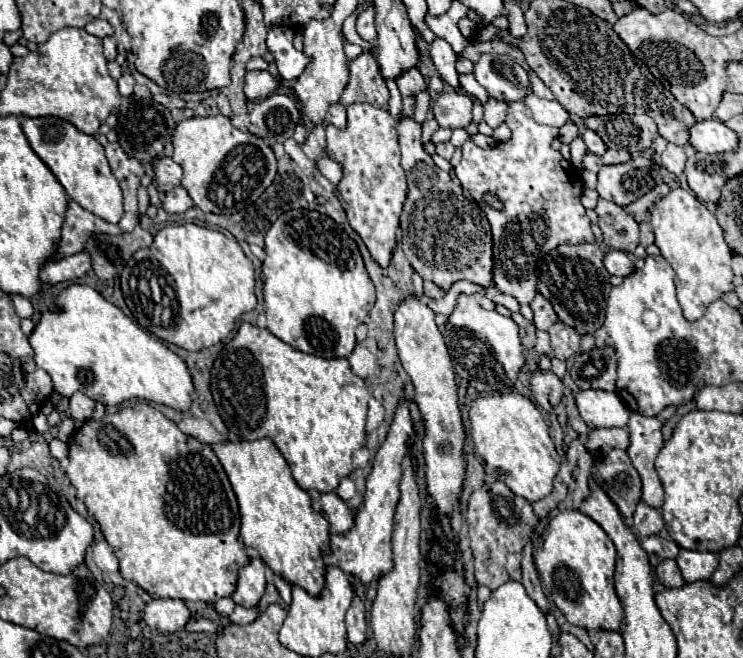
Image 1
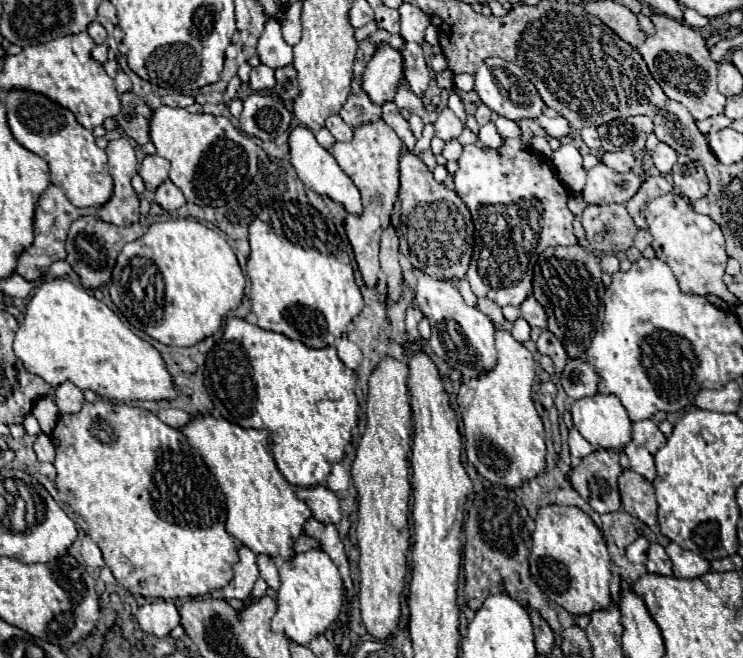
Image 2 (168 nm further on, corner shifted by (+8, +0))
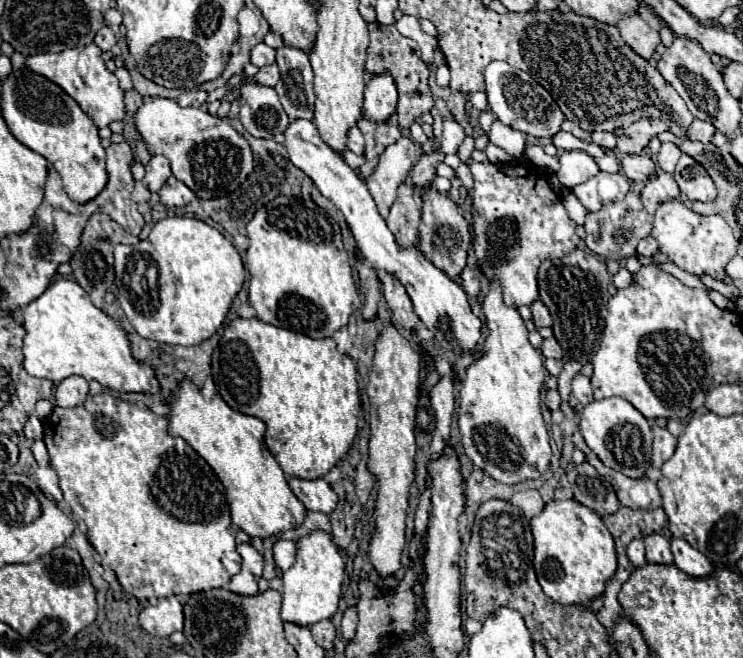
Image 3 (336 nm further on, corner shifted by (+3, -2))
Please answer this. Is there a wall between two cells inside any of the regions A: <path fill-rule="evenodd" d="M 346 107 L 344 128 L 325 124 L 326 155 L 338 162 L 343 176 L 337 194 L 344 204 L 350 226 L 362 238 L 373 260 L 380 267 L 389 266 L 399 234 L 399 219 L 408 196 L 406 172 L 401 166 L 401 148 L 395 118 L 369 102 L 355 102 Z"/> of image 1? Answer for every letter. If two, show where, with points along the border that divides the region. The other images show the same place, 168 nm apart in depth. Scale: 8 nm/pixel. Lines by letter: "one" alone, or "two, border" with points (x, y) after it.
A: one

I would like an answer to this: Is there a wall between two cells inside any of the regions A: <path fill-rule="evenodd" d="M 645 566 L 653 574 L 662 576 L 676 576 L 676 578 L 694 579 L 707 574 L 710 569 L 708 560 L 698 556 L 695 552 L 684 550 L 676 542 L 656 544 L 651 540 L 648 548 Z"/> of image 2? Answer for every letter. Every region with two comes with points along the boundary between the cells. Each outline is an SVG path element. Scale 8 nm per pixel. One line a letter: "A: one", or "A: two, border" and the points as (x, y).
A: two, border (664, 544), (664, 551), (672, 564), (673, 575)

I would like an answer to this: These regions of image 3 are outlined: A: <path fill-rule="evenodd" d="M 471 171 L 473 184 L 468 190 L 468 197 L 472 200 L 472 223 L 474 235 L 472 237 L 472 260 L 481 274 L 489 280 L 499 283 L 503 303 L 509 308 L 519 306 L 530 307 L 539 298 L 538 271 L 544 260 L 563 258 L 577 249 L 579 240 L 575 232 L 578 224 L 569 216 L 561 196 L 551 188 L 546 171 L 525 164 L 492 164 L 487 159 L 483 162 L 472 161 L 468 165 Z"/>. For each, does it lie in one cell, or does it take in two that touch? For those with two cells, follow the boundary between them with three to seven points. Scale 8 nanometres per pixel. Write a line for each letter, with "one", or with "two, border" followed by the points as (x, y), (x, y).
A: one

